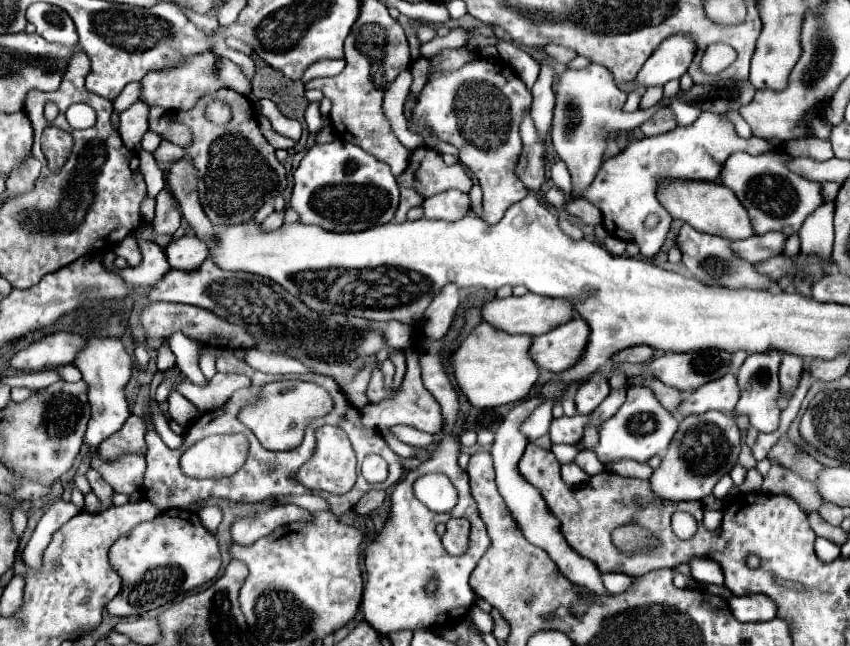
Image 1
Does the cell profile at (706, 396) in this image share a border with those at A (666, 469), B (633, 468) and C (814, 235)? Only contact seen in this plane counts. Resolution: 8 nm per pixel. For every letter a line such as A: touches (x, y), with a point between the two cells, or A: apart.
A: touches (706, 411)
B: apart
C: apart

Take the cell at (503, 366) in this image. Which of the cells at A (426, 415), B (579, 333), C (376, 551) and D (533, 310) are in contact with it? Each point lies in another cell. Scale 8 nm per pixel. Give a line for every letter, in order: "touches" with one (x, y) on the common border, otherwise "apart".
A: apart
B: touches (531, 358)
C: touches (452, 380)
D: touches (505, 332)

